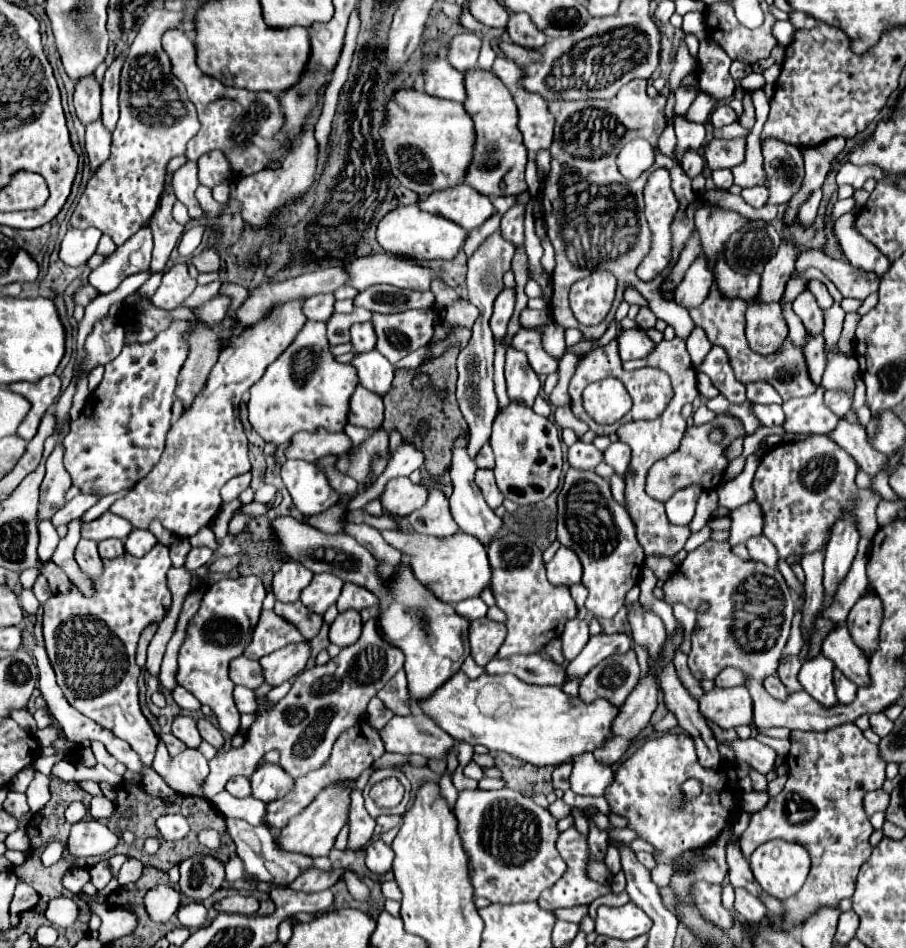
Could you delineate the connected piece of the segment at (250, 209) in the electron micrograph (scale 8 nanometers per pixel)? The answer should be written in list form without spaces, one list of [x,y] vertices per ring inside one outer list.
[[[322,88],[322,96],[320,96],[320,104],[316,104],[316,112],[312,112],[312,116],[308,116],[308,124],[304,124],[304,132],[300,136],[294,138],[292,148],[288,152],[288,156],[284,158],[284,162],[278,168],[268,168],[262,170],[258,174],[246,176],[242,180],[236,180],[230,186],[230,196],[242,202],[242,212],[240,216],[250,222],[250,224],[264,224],[264,220],[268,220],[272,214],[276,214],[276,210],[284,204],[288,204],[292,198],[300,198],[308,192],[310,184],[314,182],[316,170],[318,170],[318,142],[314,138],[314,126],[322,114],[322,106],[324,106],[324,90]]]

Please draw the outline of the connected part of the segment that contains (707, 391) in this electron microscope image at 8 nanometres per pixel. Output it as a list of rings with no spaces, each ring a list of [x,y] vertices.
[[[702,372],[698,374],[698,392],[700,392],[700,394],[704,394],[706,398],[714,398],[714,396],[718,396],[718,390],[710,384],[708,376],[704,376]]]

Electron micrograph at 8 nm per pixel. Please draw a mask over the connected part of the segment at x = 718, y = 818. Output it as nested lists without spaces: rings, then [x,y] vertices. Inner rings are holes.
[[[664,734],[660,738],[652,738],[644,742],[628,760],[624,760],[616,772],[614,780],[604,796],[614,814],[628,820],[628,828],[638,834],[638,838],[646,840],[654,848],[656,864],[672,864],[684,852],[694,852],[700,848],[708,848],[716,836],[724,830],[726,824],[732,824],[732,816],[740,812],[740,784],[736,776],[736,766],[732,762],[720,762],[720,768],[704,768],[698,762],[694,740],[688,734]],[[688,778],[702,780],[702,792],[694,800],[686,800],[680,786]]]

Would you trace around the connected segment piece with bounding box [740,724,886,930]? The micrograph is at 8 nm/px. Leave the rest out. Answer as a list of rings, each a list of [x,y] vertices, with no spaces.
[[[842,724],[836,728],[824,730],[824,732],[792,730],[790,732],[790,752],[786,756],[786,764],[788,764],[788,782],[786,782],[784,790],[778,796],[772,796],[760,812],[752,814],[748,830],[740,838],[740,846],[742,846],[742,854],[746,858],[750,858],[752,852],[762,842],[768,842],[772,838],[784,838],[790,842],[798,842],[808,850],[808,854],[812,858],[812,868],[810,868],[810,874],[808,874],[802,890],[784,902],[784,906],[786,906],[784,918],[772,916],[776,926],[780,926],[784,930],[794,930],[794,924],[802,924],[802,920],[806,916],[810,916],[812,912],[816,912],[818,908],[822,908],[822,906],[836,908],[842,898],[854,894],[858,870],[872,852],[870,842],[868,842],[868,838],[872,834],[872,826],[862,808],[862,798],[866,792],[882,788],[886,764],[880,760],[876,744],[868,742],[856,724]]]

